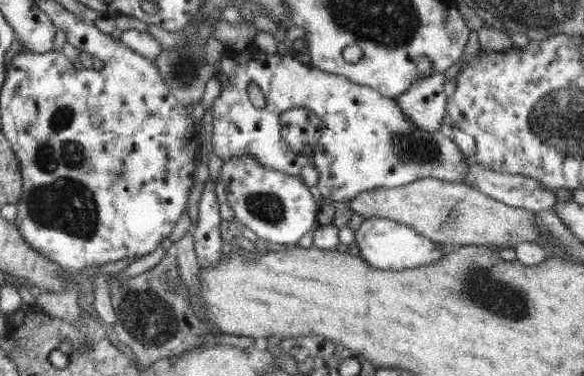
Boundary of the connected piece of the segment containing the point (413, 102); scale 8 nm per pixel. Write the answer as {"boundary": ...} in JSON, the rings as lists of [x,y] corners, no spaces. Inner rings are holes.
{"boundary":[[[430,72],[415,81],[405,93],[394,97],[402,113],[421,131],[427,133],[440,131],[448,98],[443,91],[445,82],[445,72]]]}

